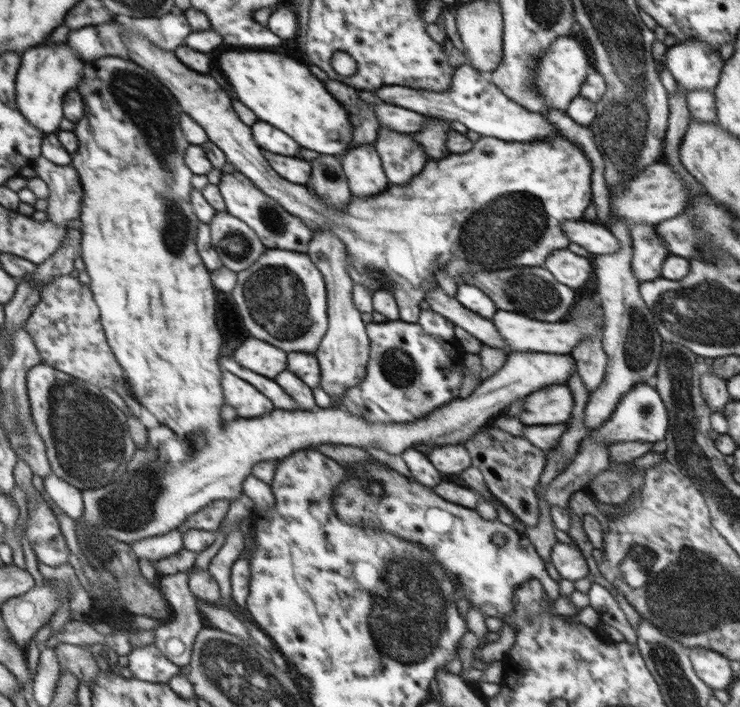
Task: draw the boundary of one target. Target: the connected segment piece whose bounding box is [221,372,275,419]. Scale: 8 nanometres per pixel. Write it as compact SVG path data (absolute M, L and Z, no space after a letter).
M222 372L222 388L225 404L232 406L239 417L264 416L275 409L271 400L255 386L244 382L239 376L230 372Z

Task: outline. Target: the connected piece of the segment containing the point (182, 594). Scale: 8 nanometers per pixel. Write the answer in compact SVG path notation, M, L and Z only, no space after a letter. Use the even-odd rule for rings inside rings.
M188 571L178 572L178 574L161 577L157 580L156 584L160 592L166 597L166 600L171 604L175 618L164 625L158 630L155 630L155 643L154 646L168 658L184 670L188 667L191 660L192 652L194 651L194 644L196 635L201 631L204 626L202 624L202 614L199 612L195 596L189 590L188 586Z

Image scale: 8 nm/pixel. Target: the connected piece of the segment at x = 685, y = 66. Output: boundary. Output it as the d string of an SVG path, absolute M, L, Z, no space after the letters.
M698 38L684 43L669 43L664 64L674 80L686 91L714 91L718 84L724 60L720 50Z

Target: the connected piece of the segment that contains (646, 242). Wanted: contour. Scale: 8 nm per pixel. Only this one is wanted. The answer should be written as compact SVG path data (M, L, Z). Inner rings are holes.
M637 224L632 228L631 268L640 283L661 277L661 266L671 252L658 238L656 224Z

